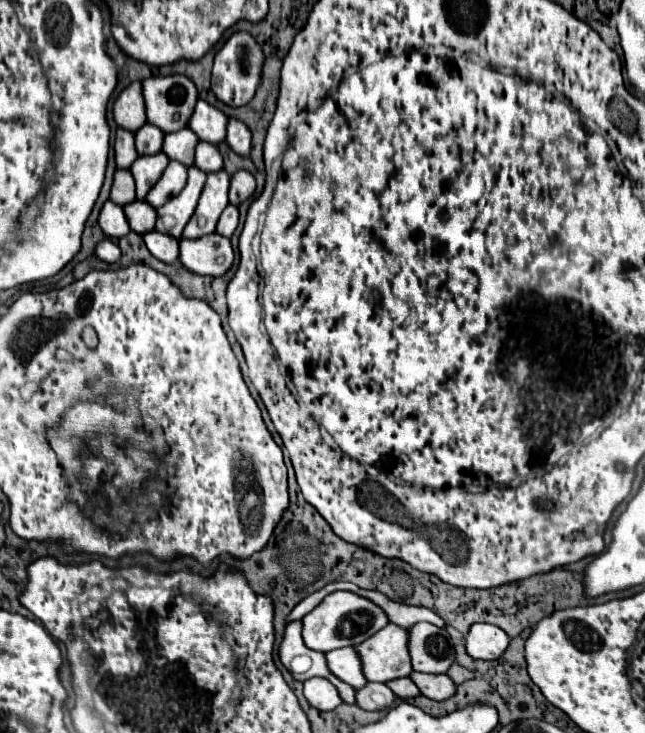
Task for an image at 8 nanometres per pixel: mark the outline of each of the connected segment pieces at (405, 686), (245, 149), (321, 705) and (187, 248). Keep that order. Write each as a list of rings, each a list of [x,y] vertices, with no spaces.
[[[397,678],[397,680],[391,680],[391,682],[387,682],[387,686],[389,686],[391,690],[395,690],[395,696],[397,696],[397,698],[403,698],[403,700],[415,698],[415,696],[419,694],[419,688],[413,686],[413,682],[411,682],[409,678]]]
[[[229,118],[225,142],[227,142],[227,146],[229,146],[235,154],[239,154],[239,156],[249,156],[249,150],[251,150],[251,132],[249,132],[247,126],[243,126],[239,120]]]
[[[311,678],[303,684],[303,696],[307,698],[307,702],[321,710],[321,712],[329,712],[335,710],[339,704],[343,704],[343,700],[339,698],[335,686],[325,680],[325,678]]]
[[[209,234],[197,240],[179,240],[179,262],[195,274],[223,276],[233,264],[233,248],[229,238]]]

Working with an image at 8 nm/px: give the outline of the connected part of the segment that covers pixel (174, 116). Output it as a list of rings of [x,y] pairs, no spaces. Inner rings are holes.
[[[181,74],[159,76],[143,80],[143,98],[147,122],[169,134],[187,126],[197,102],[197,88]]]

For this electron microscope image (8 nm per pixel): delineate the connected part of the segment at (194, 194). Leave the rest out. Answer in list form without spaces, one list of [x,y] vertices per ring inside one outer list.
[[[195,166],[189,168],[187,174],[189,174],[187,184],[181,190],[181,194],[171,198],[161,208],[157,208],[155,230],[169,234],[173,238],[181,238],[181,232],[189,222],[189,218],[193,216],[193,210],[197,206],[197,200],[201,196],[201,190],[207,178],[207,174],[203,174],[203,170],[195,170]]]

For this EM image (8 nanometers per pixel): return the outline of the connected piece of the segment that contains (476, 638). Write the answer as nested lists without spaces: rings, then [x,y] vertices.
[[[475,624],[465,636],[465,650],[475,660],[497,660],[509,646],[509,636],[493,624]]]

